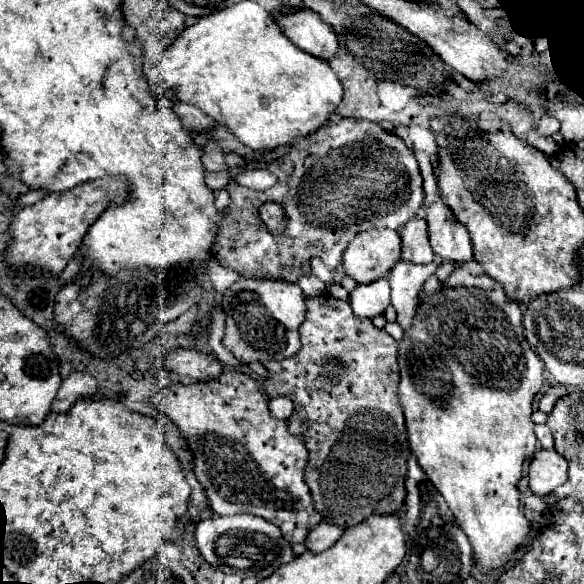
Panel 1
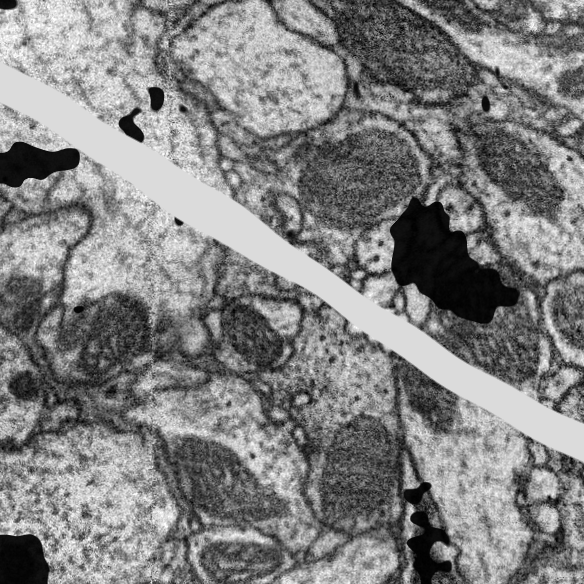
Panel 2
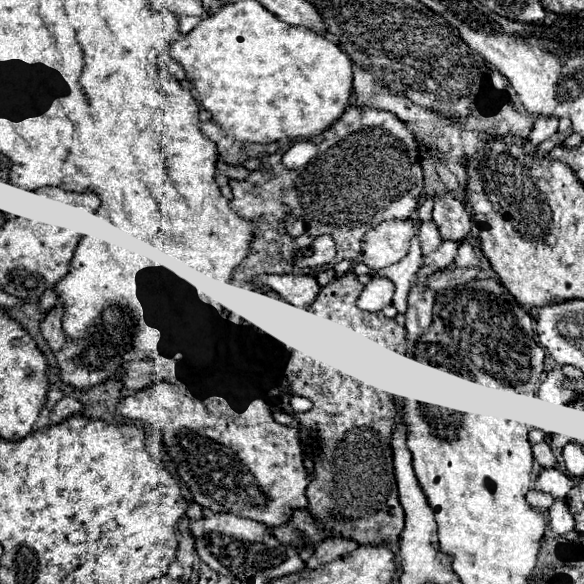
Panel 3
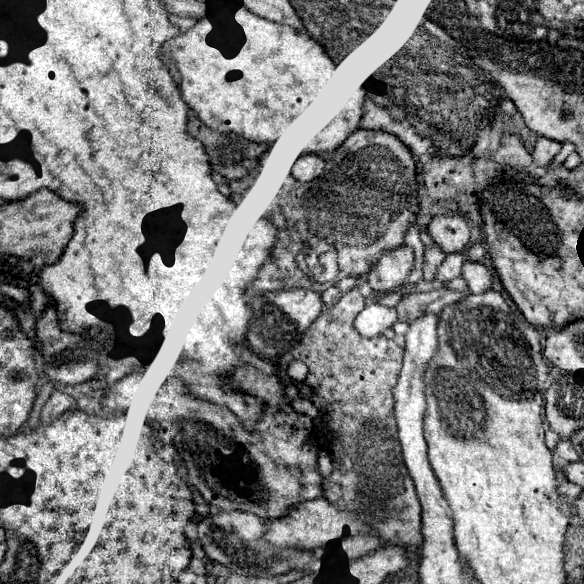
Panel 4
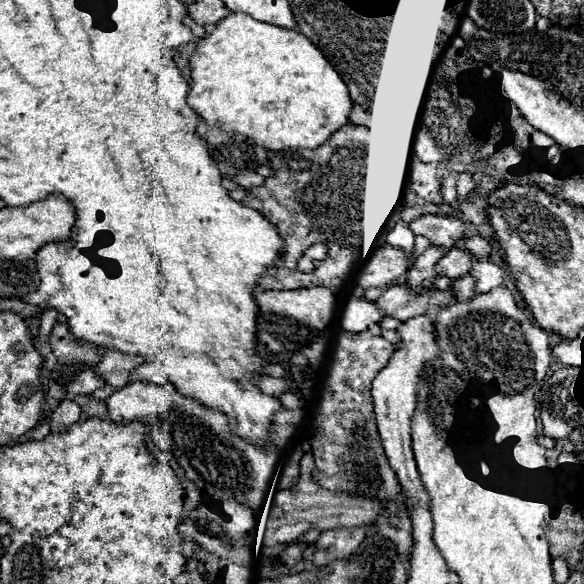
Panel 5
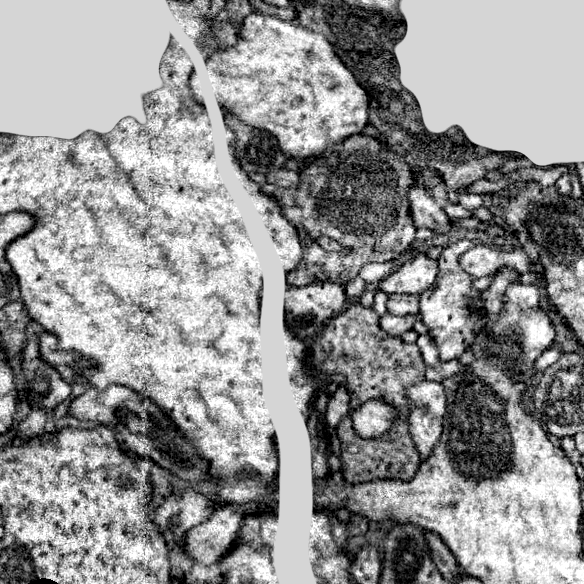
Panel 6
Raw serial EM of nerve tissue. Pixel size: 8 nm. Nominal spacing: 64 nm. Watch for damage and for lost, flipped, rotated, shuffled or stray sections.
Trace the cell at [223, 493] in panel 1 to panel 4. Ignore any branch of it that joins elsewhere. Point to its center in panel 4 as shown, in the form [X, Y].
[265, 471]

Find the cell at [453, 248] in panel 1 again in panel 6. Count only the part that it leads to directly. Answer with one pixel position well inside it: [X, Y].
[426, 214]

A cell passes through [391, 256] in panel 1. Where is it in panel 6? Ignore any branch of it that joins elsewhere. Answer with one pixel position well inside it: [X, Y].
[414, 276]

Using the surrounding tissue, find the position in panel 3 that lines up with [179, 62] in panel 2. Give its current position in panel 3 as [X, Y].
[173, 69]

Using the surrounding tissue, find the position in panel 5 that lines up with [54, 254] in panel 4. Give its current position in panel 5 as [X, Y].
[57, 257]

